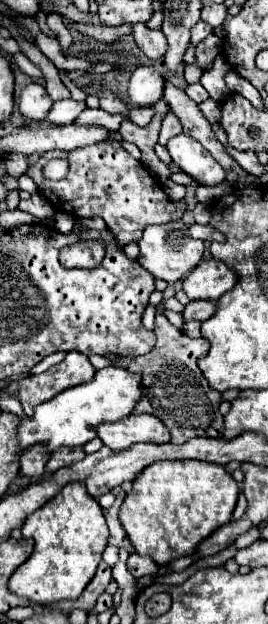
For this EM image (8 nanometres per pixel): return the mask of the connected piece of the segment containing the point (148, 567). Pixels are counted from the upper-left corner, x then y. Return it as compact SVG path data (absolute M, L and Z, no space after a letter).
M136 552L130 554L126 566L134 578L142 578L142 576L150 576L150 574L158 572L158 566L154 564L154 560L150 556L140 556Z

